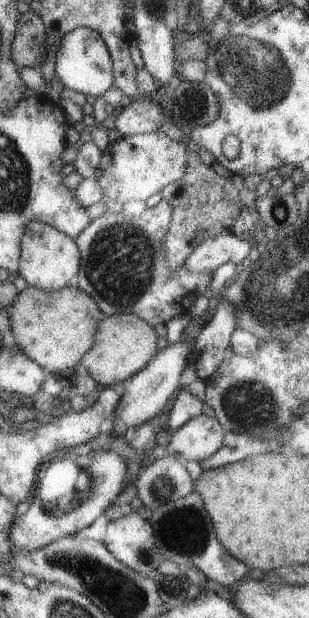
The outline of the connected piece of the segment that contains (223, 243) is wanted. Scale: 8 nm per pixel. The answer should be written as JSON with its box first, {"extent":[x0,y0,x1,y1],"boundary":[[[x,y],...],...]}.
{"extent":[185,232,257,276],"boundary":[[[233,232],[223,233],[222,236],[209,237],[195,248],[185,267],[195,273],[209,273],[212,276],[223,263],[232,261],[244,265],[257,251],[248,241],[238,238]]]}

